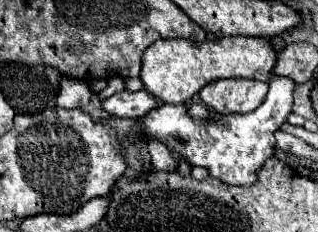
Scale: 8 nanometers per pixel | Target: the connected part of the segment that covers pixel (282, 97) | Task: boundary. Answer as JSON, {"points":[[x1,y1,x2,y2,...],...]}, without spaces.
{"points":[[271,76,269,92,263,104,249,114,219,114,211,112,209,120,193,118,187,112,187,104,157,104,145,116,137,118,127,136,137,136,143,128,143,136,155,138,165,144,173,154,181,156,189,166,201,166,209,170,209,176,229,186,251,186,257,182,257,172,275,154,273,132,287,120,293,106,295,84,289,78]]}

